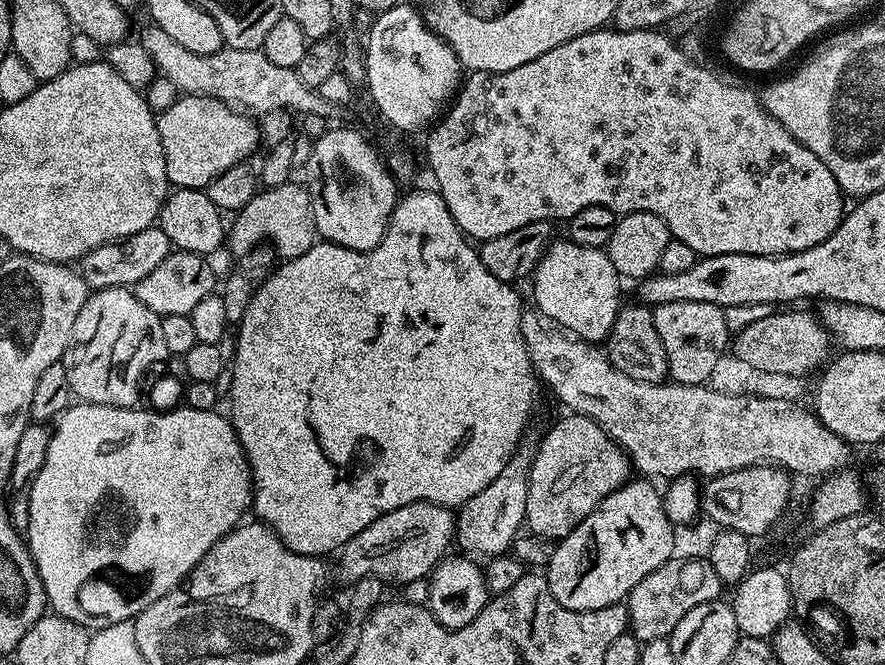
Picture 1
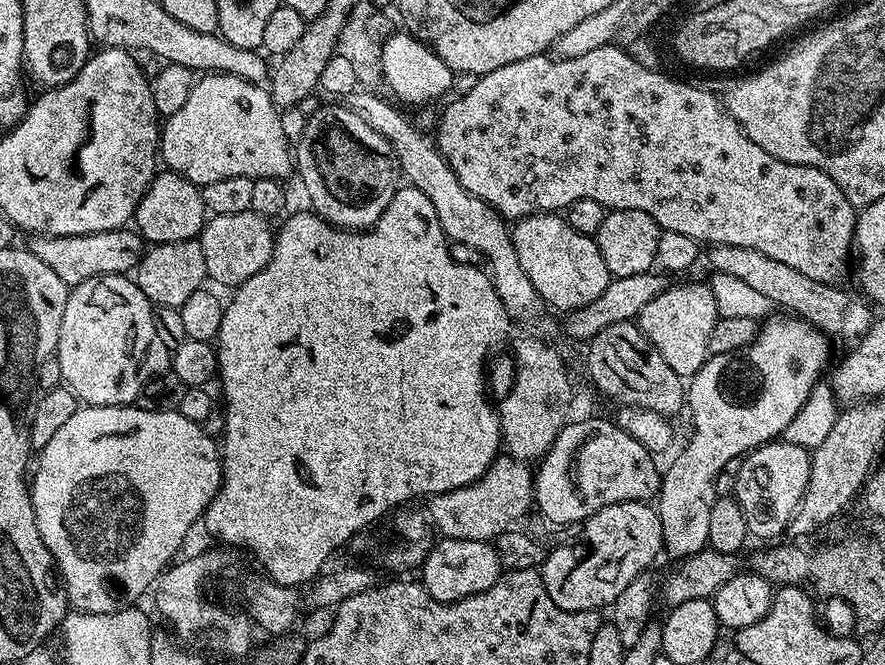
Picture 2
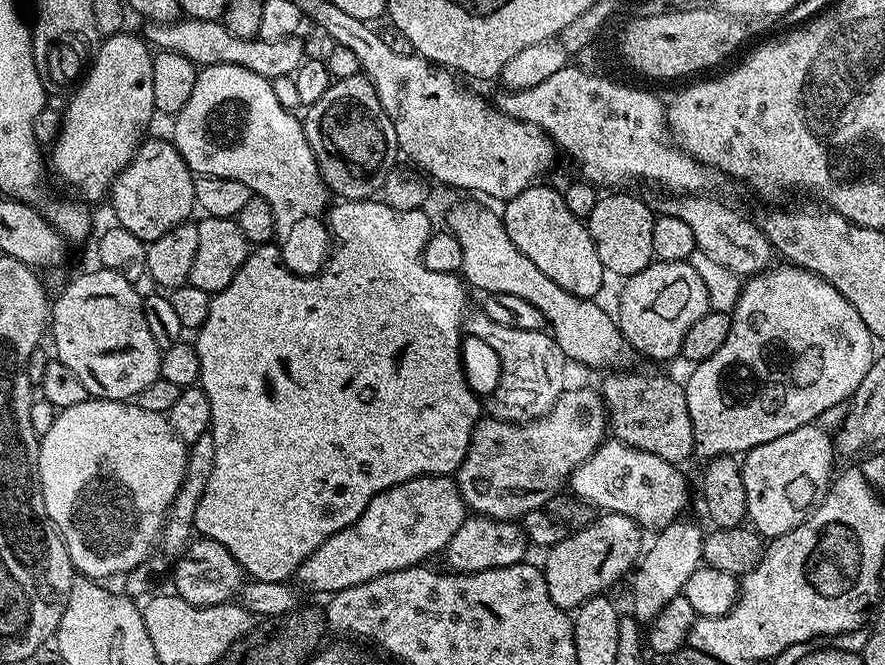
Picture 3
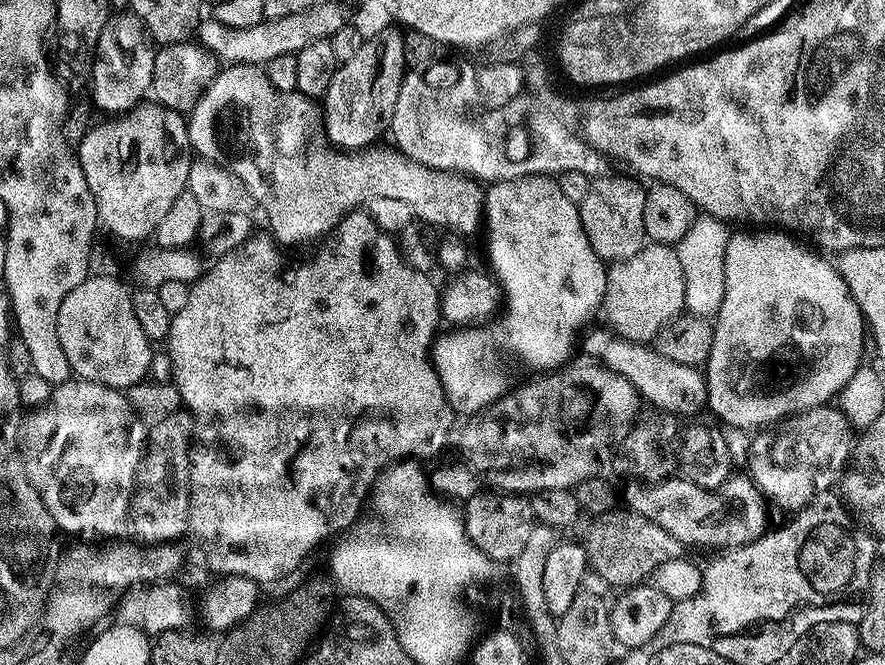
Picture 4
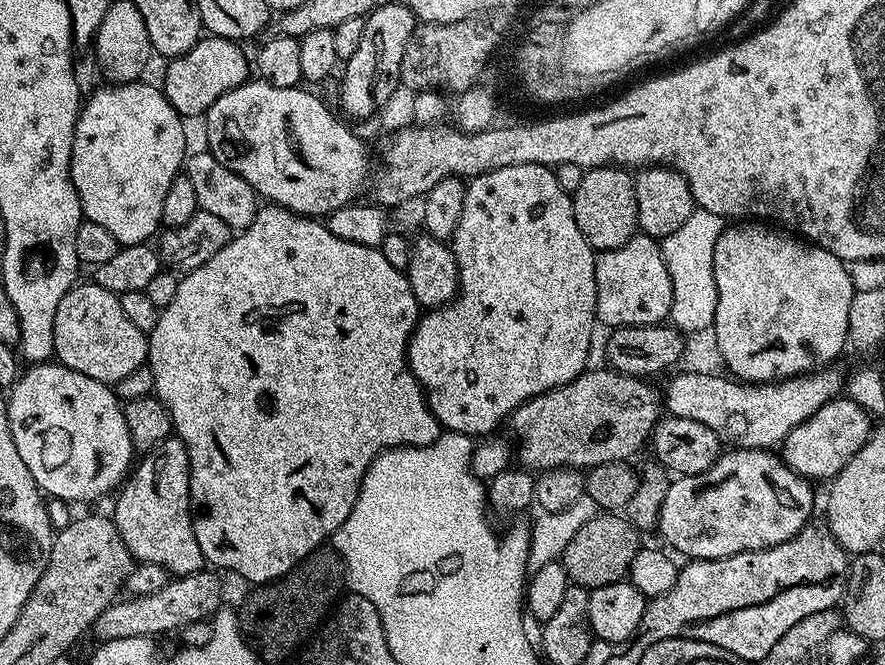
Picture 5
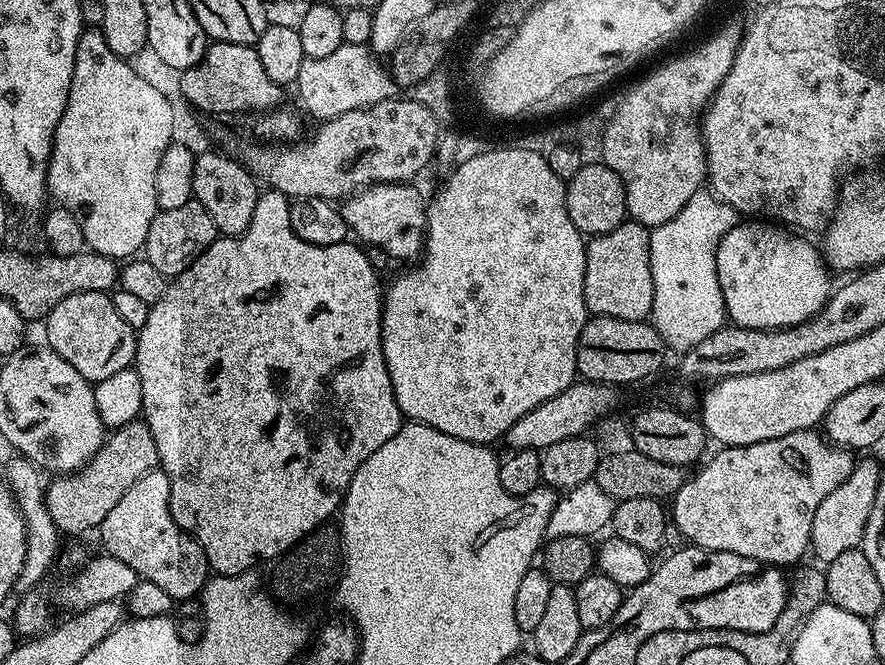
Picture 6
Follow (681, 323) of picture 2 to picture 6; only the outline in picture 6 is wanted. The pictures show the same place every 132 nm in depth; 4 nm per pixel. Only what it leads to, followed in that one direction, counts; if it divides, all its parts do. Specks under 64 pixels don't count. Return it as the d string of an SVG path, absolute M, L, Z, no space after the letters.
M625 222L587 241L584 301L592 316L647 321L652 315L654 282L650 270L650 232L643 224Z

